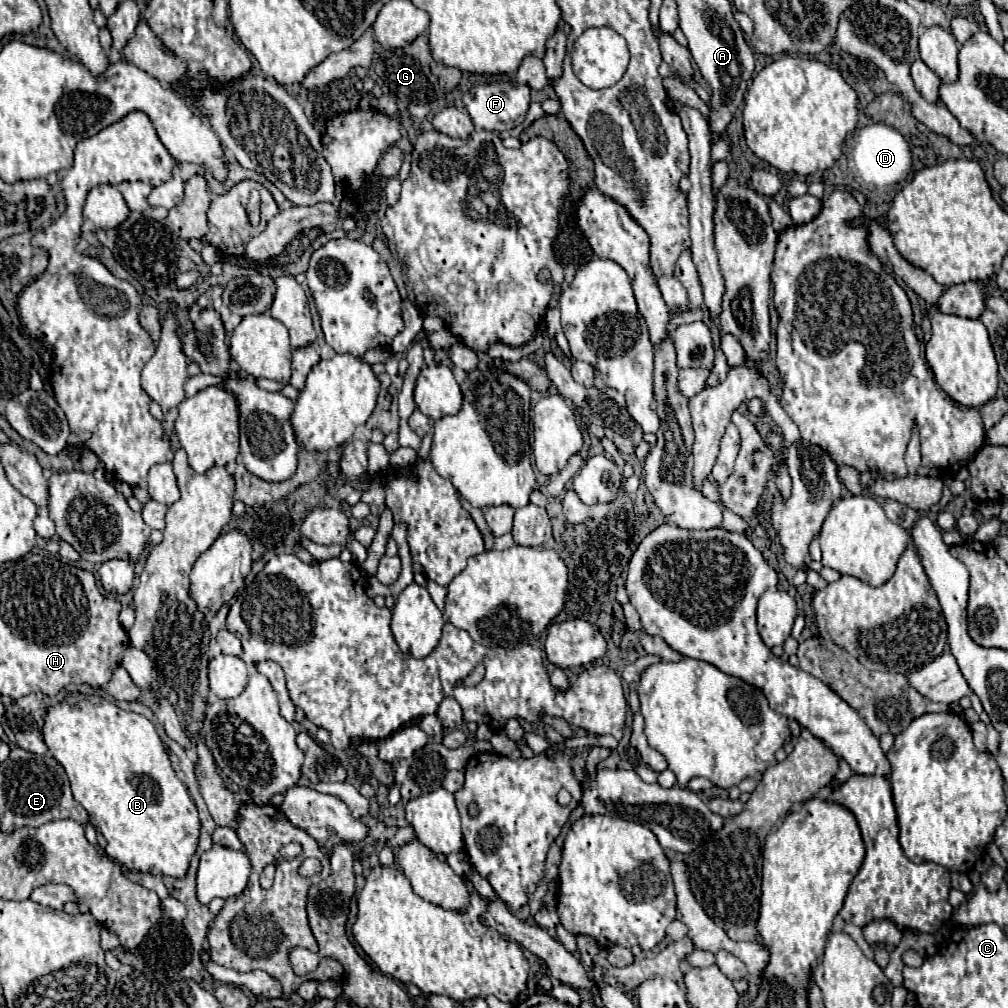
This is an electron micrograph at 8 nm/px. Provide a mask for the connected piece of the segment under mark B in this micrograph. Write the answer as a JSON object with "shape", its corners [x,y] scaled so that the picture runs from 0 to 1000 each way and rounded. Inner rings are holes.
{"shape":[[[87,689],[75,697],[58,697],[46,705],[42,733],[52,745],[54,753],[63,761],[73,793],[87,805],[89,816],[95,820],[97,838],[127,864],[161,866],[183,870],[188,850],[196,838],[198,813],[187,783],[175,771],[163,737],[159,735],[153,719],[131,705],[115,701],[111,695]]]}

